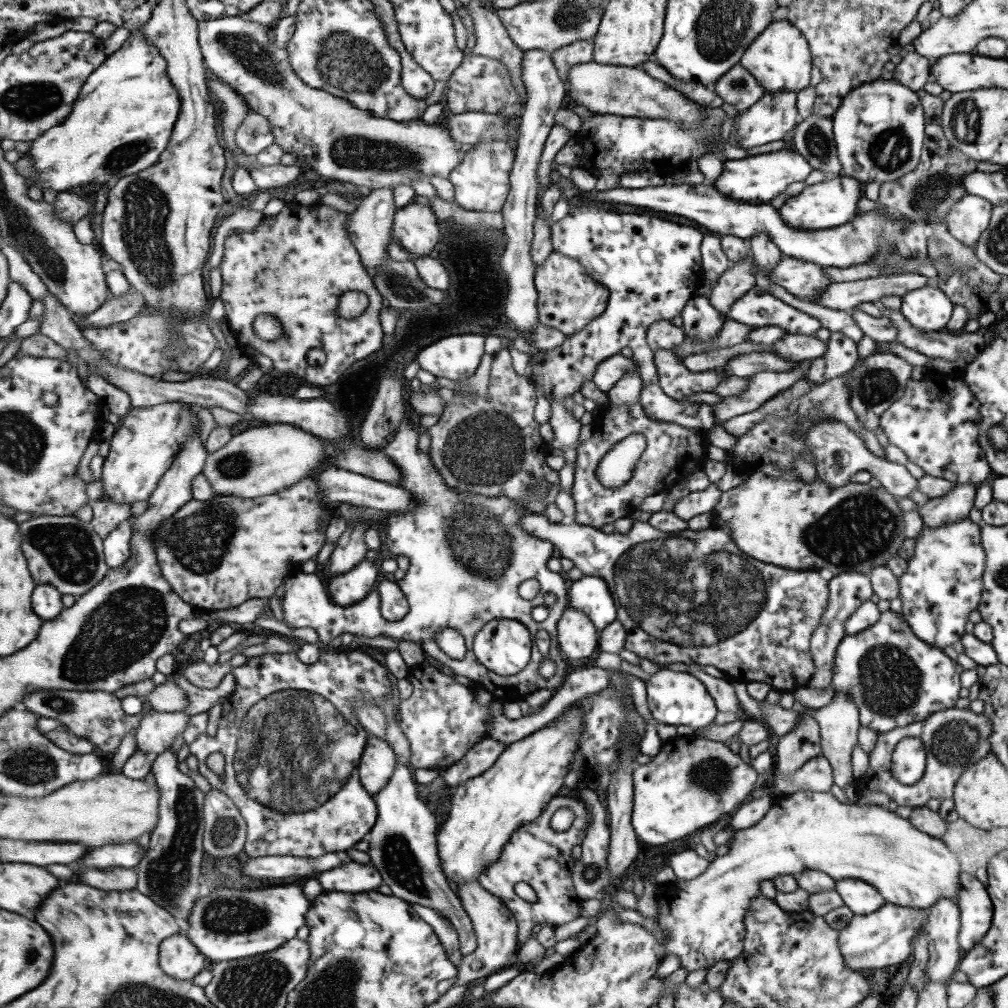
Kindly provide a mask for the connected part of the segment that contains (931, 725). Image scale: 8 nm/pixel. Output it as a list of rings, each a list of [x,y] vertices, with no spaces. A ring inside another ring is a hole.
[[[949,708],[949,710],[939,710],[939,712],[931,714],[923,722],[913,722],[909,726],[901,726],[901,728],[889,730],[885,734],[877,734],[875,748],[869,752],[867,772],[859,780],[853,780],[853,784],[857,784],[857,796],[863,798],[867,792],[883,792],[883,794],[887,794],[887,798],[891,802],[895,802],[897,806],[907,806],[907,808],[925,808],[925,804],[929,800],[937,800],[939,802],[937,816],[945,824],[955,822],[959,818],[953,808],[953,786],[967,766],[977,764],[981,758],[985,758],[985,754],[991,752],[991,748],[989,748],[991,732],[993,732],[991,722],[985,714],[973,714],[969,708],[961,708],[961,710]],[[907,736],[919,738],[923,742],[923,748],[927,754],[927,766],[925,766],[923,776],[915,784],[909,784],[909,786],[899,784],[895,778],[891,778],[891,772],[889,772],[891,754],[893,754],[895,746]]]

